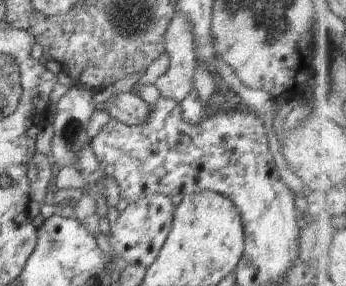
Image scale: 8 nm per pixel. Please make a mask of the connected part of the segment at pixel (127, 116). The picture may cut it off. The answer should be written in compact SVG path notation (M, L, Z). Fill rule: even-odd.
M133 92L111 96L106 102L103 111L107 112L112 119L118 120L127 126L139 126L147 122L149 116L149 104L143 102L139 96Z

